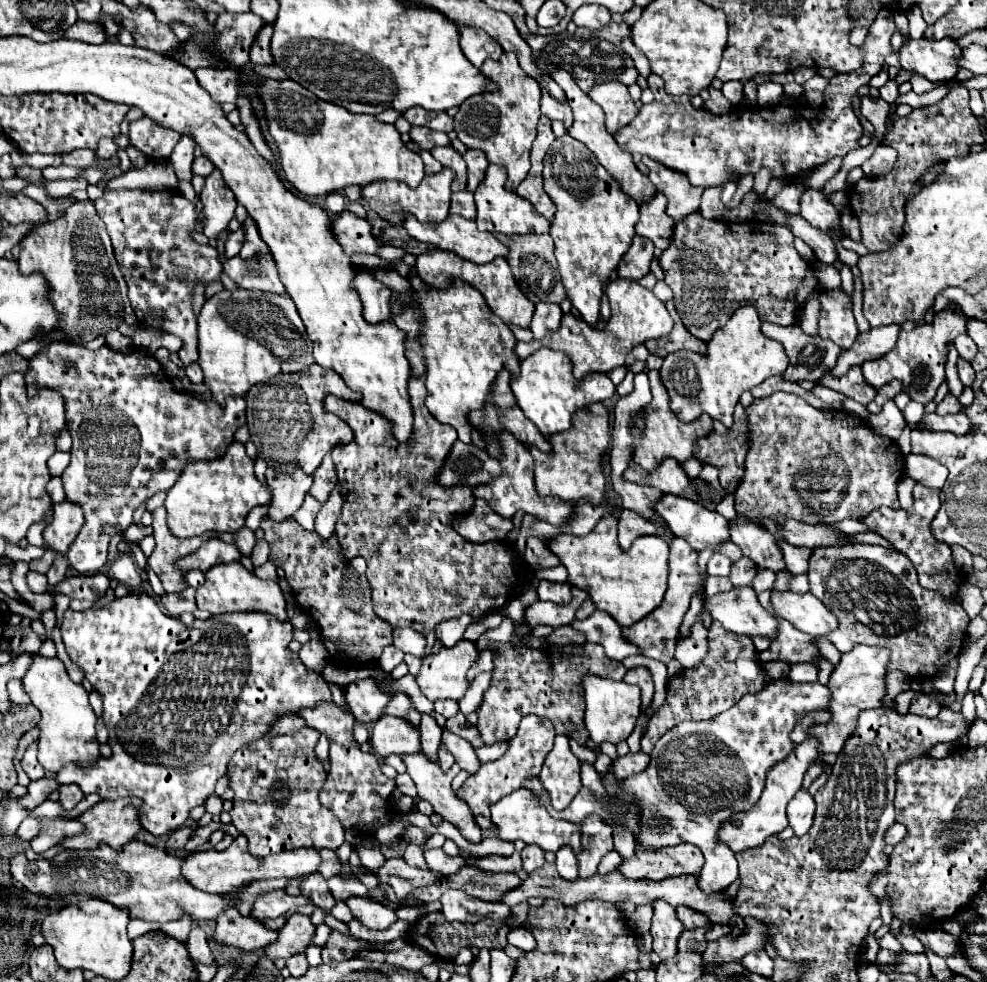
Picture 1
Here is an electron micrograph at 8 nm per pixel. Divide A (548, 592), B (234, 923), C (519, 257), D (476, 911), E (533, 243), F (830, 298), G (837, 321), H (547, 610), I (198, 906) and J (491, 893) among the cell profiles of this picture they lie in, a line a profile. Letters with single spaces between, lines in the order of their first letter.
A
B
C E
D
F G
H
I
J

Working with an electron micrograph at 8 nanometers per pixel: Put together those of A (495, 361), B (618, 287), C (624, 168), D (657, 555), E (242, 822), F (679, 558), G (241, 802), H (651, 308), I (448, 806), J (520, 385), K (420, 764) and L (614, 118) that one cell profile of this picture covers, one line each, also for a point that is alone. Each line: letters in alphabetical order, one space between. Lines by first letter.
A
B H
C
D
E G
F
I K
J
L

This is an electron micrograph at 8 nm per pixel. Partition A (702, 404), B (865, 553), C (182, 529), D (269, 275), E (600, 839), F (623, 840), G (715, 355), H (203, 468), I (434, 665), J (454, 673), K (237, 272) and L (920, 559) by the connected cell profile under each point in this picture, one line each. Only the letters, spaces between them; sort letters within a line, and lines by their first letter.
A G
B
C H
D K
E
F
I J
L

